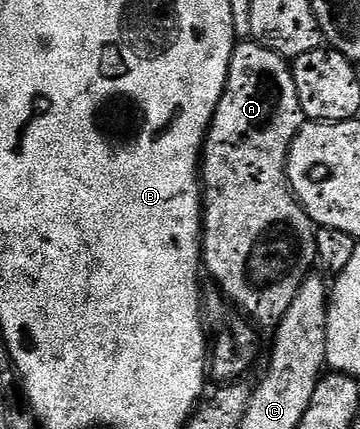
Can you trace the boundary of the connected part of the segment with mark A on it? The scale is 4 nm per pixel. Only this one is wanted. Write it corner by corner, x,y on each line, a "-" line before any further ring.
246,41
233,48
219,105
205,133
199,182
203,188
203,267
226,300
254,324
276,325
287,313
295,293
316,260
315,227
293,198
285,177
285,162
293,138
301,132
303,116
290,64
266,47

